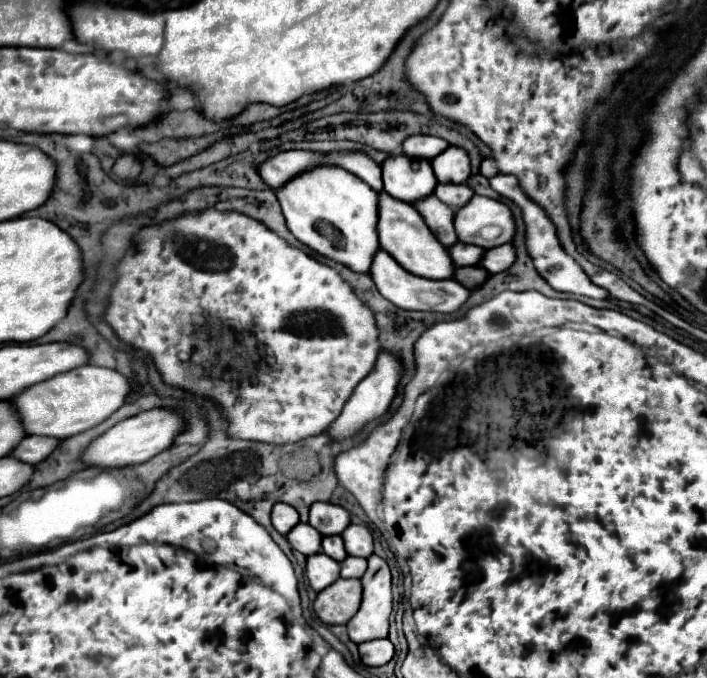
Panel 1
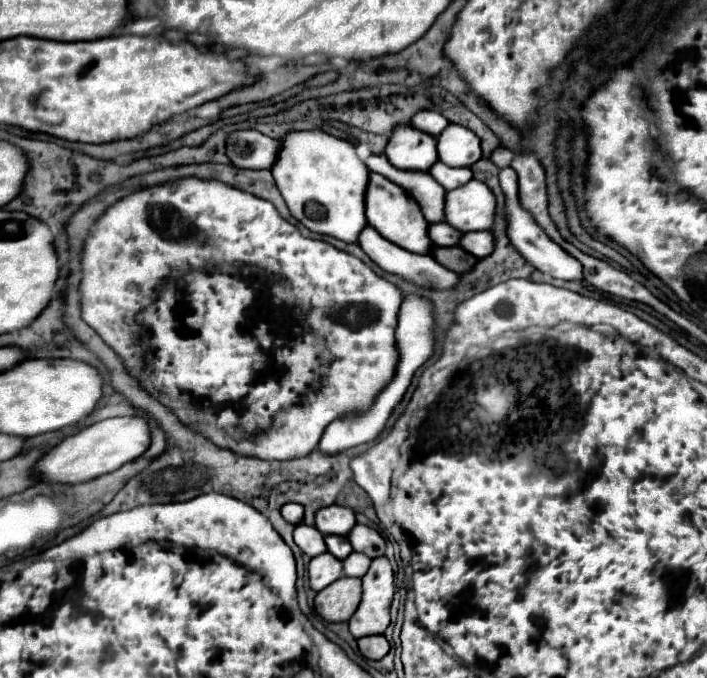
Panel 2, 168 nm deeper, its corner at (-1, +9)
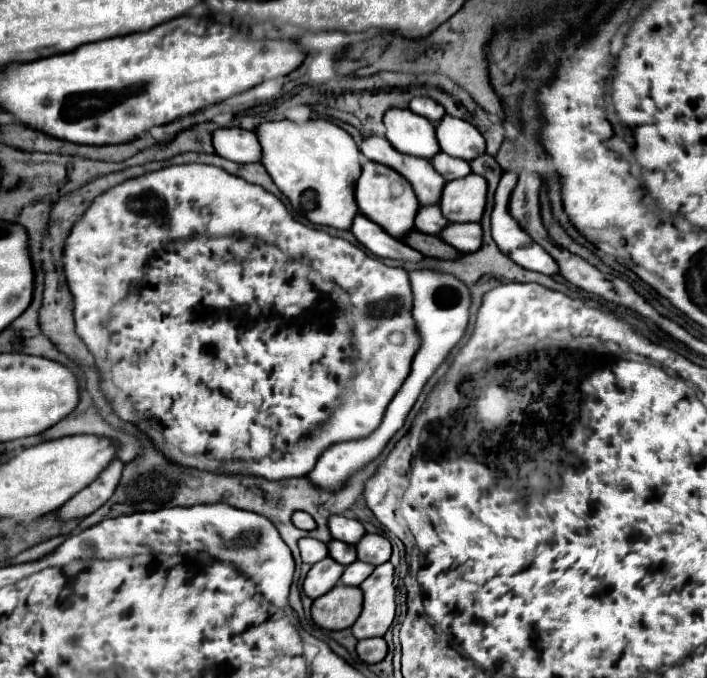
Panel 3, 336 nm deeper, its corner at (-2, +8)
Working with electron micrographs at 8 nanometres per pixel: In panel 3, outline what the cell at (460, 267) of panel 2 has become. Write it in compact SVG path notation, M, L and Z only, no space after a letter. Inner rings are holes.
M412 231L406 239L404 239L406 245L410 245L412 249L420 251L422 255L426 257L436 257L436 259L458 259L460 257L460 251L456 251L454 247L446 245L446 241L442 241L440 237L434 237L434 235L424 235L420 231Z

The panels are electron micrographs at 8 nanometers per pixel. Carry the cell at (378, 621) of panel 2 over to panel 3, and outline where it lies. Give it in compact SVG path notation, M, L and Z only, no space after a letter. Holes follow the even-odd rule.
M382 563L374 573L360 585L364 591L364 607L356 623L352 625L352 635L356 639L382 637L394 621L394 567L392 563Z

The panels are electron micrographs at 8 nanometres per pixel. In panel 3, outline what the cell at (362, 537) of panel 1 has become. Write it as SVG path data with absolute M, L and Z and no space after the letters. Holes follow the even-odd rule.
M366 533L362 537L362 541L358 541L358 545L356 545L356 553L358 553L358 559L364 563L382 565L390 559L392 547L386 537L382 537L378 533Z

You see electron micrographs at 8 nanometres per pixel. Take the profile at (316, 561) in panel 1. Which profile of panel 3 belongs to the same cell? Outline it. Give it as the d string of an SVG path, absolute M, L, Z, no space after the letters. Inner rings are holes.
M324 557L320 563L314 563L304 579L304 593L310 599L316 599L324 593L328 593L342 577L344 565L338 565L332 557Z

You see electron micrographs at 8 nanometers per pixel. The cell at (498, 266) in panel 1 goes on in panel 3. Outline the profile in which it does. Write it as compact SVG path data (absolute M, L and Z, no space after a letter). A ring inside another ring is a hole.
M450 223L440 237L460 253L474 253L482 245L480 223Z

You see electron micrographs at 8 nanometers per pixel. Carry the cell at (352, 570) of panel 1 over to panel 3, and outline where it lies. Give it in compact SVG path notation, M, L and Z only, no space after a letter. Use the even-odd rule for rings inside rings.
M354 561L354 563L350 563L346 569L344 569L344 573L342 573L342 577L340 577L340 583L344 583L344 585L360 585L370 573L374 571L374 567L370 565L370 563L364 563L364 561Z

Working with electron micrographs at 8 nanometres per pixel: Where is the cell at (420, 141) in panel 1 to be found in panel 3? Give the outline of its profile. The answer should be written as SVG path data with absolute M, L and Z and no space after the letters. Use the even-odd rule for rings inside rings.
M414 97L414 99L410 101L410 107L408 107L408 109L410 109L412 113L416 113L416 115L426 117L426 119L432 121L432 123L440 121L440 119L446 115L444 107L438 105L436 101L428 99L428 97Z

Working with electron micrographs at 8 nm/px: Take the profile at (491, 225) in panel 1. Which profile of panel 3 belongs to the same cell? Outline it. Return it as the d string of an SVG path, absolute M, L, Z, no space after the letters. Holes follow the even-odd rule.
M476 173L448 181L440 199L442 215L450 223L480 221L486 207L486 193L488 193L486 179Z

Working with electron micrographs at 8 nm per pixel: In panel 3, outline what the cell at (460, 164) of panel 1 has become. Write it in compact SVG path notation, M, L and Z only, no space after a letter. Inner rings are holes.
M442 117L436 125L436 137L440 143L440 149L456 159L472 161L474 157L480 157L486 151L484 137L478 133L474 125L468 121L456 119L456 117Z

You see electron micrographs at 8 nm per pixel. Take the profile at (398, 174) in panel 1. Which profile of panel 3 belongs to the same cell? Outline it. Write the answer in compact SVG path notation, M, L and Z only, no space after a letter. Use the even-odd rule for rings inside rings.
M390 109L384 115L386 139L400 153L432 159L440 147L434 133L434 123L410 113L410 109Z

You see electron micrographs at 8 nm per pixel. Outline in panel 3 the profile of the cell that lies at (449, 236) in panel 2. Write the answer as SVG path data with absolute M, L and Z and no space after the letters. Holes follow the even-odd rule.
M430 205L430 207L420 207L414 225L422 233L438 235L448 225L448 221L444 219L444 215L440 211L440 205Z

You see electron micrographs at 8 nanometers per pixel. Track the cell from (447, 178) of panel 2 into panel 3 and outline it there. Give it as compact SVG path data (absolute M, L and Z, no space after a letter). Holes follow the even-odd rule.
M438 153L430 163L446 181L460 179L460 177L466 177L466 175L472 173L470 163L466 163L462 159L454 159L454 157L446 155L446 153Z

